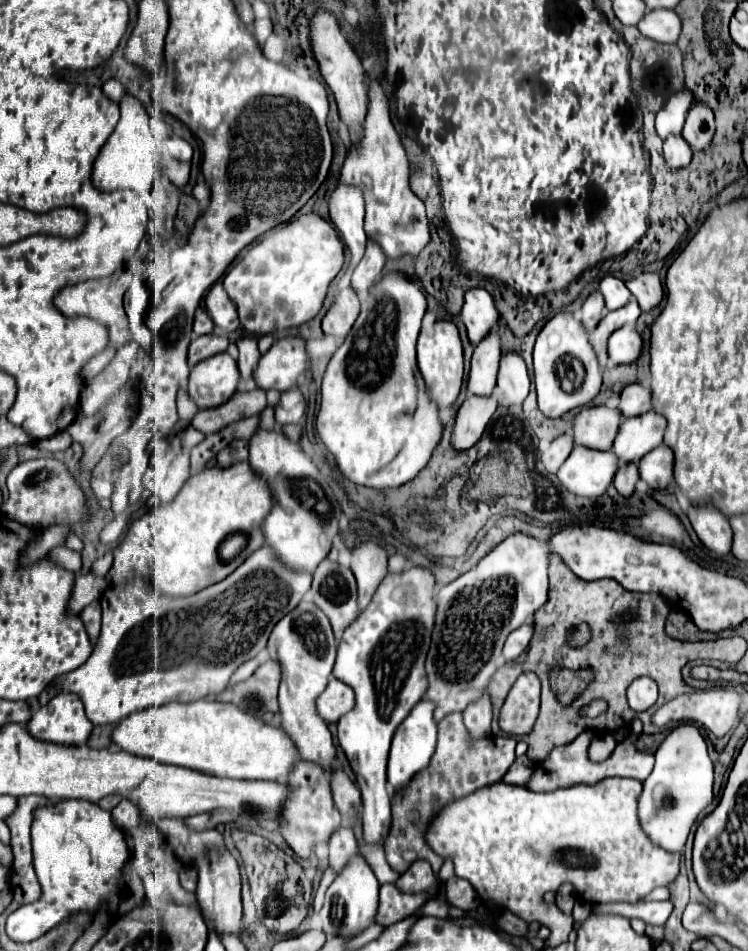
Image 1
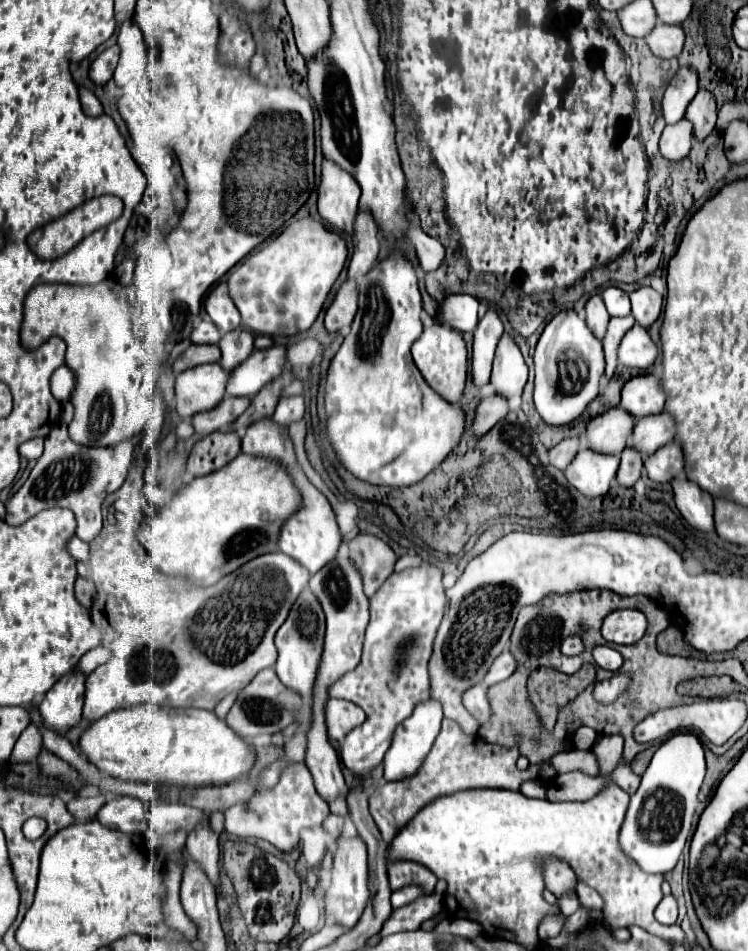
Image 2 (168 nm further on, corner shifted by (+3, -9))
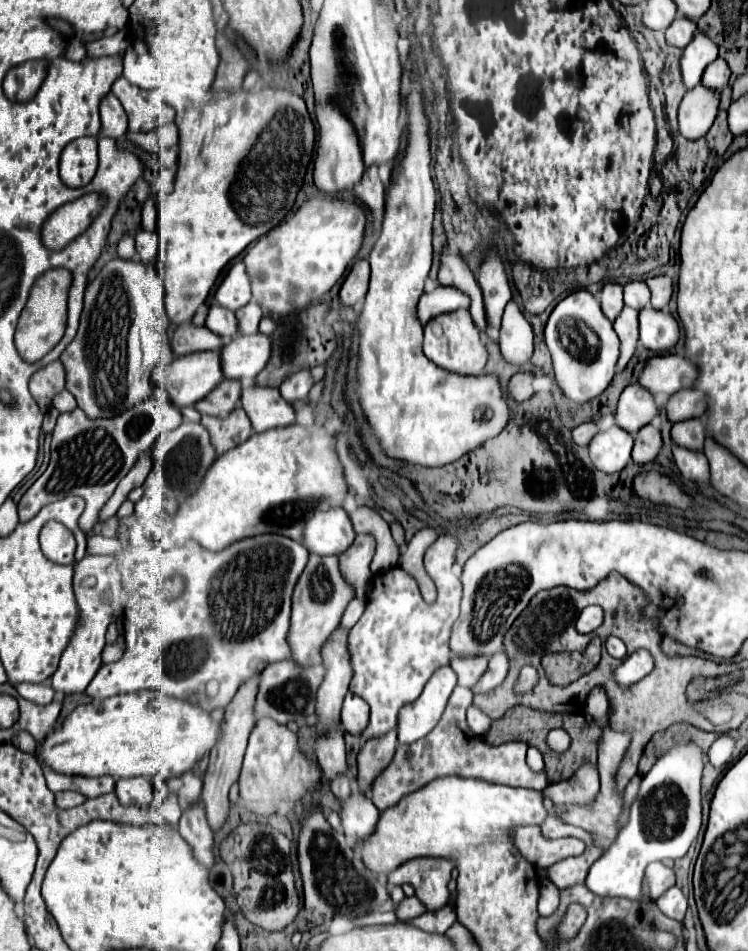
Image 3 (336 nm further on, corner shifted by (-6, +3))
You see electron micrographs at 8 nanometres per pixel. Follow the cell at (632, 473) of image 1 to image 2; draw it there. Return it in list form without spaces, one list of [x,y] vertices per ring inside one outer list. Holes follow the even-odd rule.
[[[625,447],[621,453],[621,465],[617,471],[617,481],[623,487],[633,487],[635,481],[641,477],[643,471],[643,459],[639,451],[633,451],[633,447]]]

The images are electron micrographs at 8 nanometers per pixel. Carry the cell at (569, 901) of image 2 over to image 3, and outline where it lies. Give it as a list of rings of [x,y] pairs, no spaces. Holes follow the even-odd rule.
[[[590,847],[586,849],[580,857],[570,857],[570,859],[564,859],[562,863],[554,865],[554,867],[548,867],[548,877],[550,881],[562,891],[562,889],[568,889],[572,885],[582,885],[586,881],[586,875],[588,875],[588,869],[590,865],[600,857],[602,851],[598,851],[598,847]]]

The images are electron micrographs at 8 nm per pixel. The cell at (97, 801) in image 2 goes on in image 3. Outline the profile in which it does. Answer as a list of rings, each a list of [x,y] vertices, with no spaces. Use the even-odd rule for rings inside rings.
[[[64,791],[64,793],[56,793],[56,807],[58,809],[70,809],[70,807],[78,807],[86,801],[86,797],[82,793],[74,793],[74,791]]]

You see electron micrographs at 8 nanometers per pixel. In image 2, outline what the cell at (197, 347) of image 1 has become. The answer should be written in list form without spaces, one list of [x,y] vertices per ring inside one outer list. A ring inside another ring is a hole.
[[[191,345],[183,355],[179,355],[173,363],[173,371],[181,373],[185,369],[203,365],[203,363],[217,363],[221,359],[221,351],[217,345]]]

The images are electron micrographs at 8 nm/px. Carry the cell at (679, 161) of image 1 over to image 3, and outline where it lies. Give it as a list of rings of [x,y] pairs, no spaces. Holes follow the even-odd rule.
[[[698,85],[688,91],[678,109],[678,131],[682,137],[696,141],[708,133],[718,113],[718,95],[710,95],[706,87]]]

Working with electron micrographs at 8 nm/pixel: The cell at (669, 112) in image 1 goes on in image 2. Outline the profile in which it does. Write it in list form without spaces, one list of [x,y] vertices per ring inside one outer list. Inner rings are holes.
[[[679,67],[671,79],[663,97],[663,115],[667,123],[677,123],[683,119],[687,105],[697,93],[697,71],[693,67]]]

